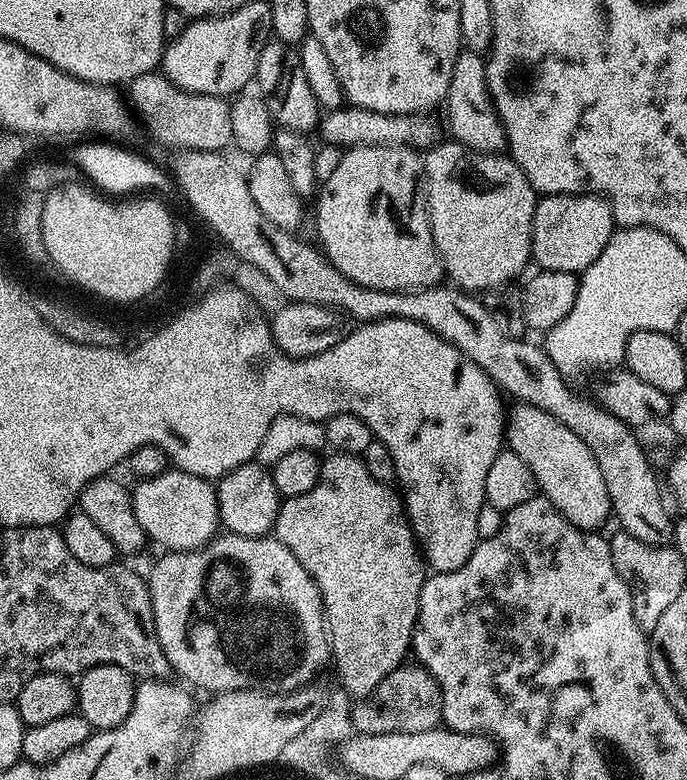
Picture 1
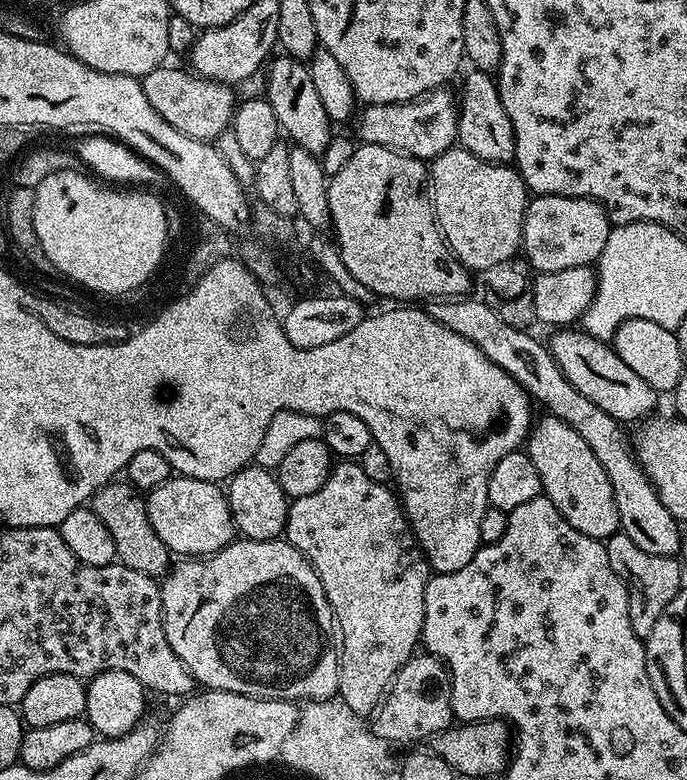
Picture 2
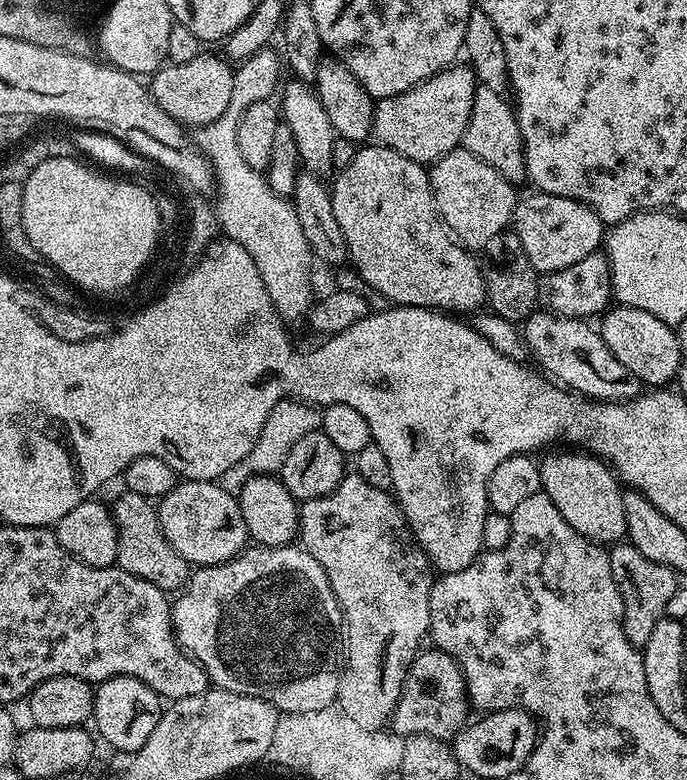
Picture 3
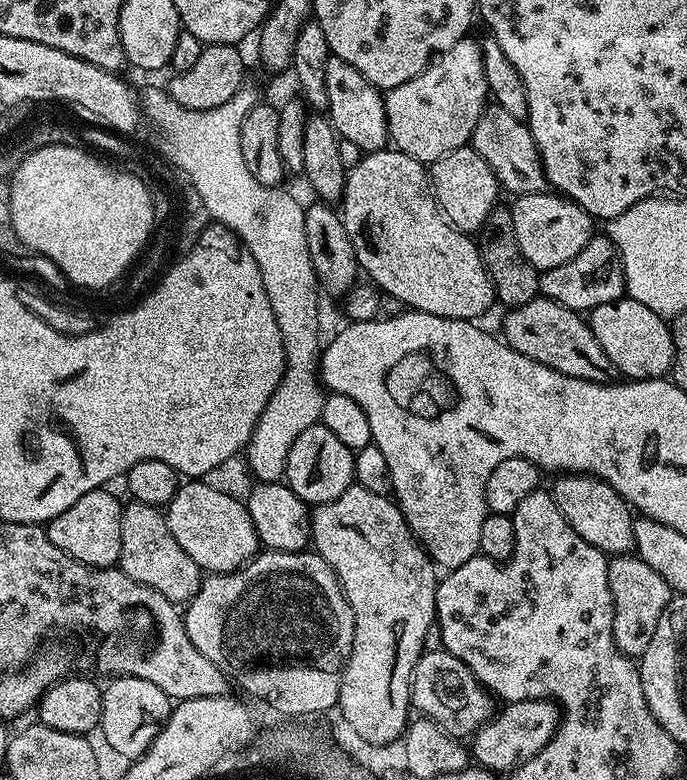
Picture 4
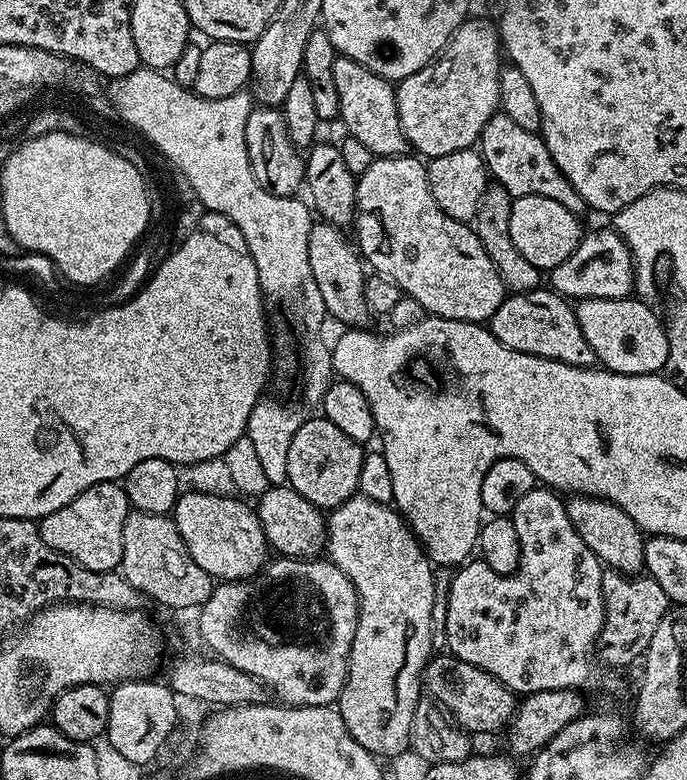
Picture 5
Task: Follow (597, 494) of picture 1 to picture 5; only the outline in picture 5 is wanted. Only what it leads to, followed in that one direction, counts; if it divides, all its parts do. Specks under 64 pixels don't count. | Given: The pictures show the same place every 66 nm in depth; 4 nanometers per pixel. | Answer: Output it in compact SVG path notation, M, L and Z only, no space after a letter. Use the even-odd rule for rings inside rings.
M579 494L573 495L566 505L569 520L578 532L578 537L586 542L586 546L590 546L605 569L625 574L636 574L643 569L646 536L640 531L634 518L626 514L626 510L622 510L617 504L611 504L609 500Z

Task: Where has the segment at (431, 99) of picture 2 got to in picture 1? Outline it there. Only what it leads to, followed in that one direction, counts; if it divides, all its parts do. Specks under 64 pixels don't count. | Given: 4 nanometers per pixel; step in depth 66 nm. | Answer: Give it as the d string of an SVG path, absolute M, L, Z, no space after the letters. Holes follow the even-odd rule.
M341 106L325 111L318 125L318 136L324 144L333 144L342 150L362 146L386 146L427 150L437 143L436 124L428 114L415 116L391 116L378 114L374 110ZM421 148L421 149L420 149Z

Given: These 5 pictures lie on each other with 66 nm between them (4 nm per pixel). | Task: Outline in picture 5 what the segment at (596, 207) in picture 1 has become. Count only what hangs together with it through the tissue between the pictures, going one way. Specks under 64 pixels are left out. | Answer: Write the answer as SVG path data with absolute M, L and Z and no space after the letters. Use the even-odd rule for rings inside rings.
M518 196L513 199L510 210L510 238L514 238L514 246L518 246L526 262L534 262L541 270L551 270L566 262L580 245L580 219L577 213L566 210L562 202L554 202L554 198Z

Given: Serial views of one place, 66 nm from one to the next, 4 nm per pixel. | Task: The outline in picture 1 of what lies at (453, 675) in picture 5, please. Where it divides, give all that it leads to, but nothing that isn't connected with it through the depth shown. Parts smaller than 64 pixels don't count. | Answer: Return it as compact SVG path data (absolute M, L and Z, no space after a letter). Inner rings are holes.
M405 663L386 674L371 694L351 705L351 720L353 729L361 736L422 734L422 730L441 727L442 694L438 682L419 663Z

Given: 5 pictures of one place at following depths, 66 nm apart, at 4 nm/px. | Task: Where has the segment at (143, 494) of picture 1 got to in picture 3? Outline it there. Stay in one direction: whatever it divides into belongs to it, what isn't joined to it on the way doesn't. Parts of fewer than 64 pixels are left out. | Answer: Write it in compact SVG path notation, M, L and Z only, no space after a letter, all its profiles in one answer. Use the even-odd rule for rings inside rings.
M184 480L159 501L160 532L189 565L221 564L233 560L249 543L240 501L222 485L210 480Z

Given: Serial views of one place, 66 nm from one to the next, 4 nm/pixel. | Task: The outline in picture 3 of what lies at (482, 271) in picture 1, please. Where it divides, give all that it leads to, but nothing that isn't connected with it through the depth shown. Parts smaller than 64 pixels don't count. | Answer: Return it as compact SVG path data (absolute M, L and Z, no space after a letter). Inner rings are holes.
M462 146L431 165L430 179L440 219L465 248L487 249L513 223L518 203L517 189L506 178L502 178L494 166L482 162L482 158L470 154Z

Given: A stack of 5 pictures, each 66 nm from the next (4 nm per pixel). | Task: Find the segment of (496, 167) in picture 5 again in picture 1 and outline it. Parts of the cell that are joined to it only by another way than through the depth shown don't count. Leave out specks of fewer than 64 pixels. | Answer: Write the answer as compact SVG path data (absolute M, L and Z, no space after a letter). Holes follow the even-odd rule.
M461 51L451 75L444 110L448 114L448 128L452 131L451 139L455 143L462 144L465 148L473 148L475 152L500 154L508 148L508 139L489 96L488 83L485 80L485 63L485 59L479 53Z

